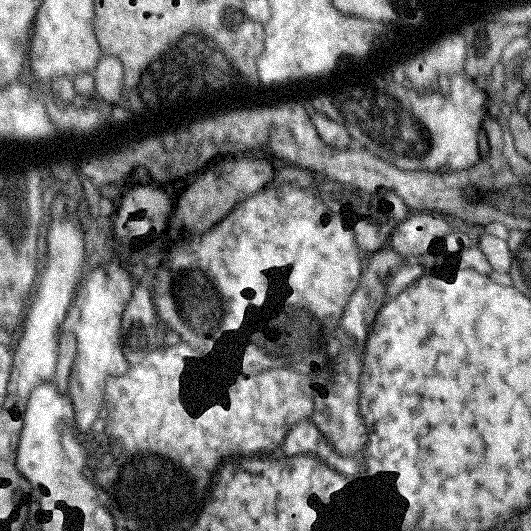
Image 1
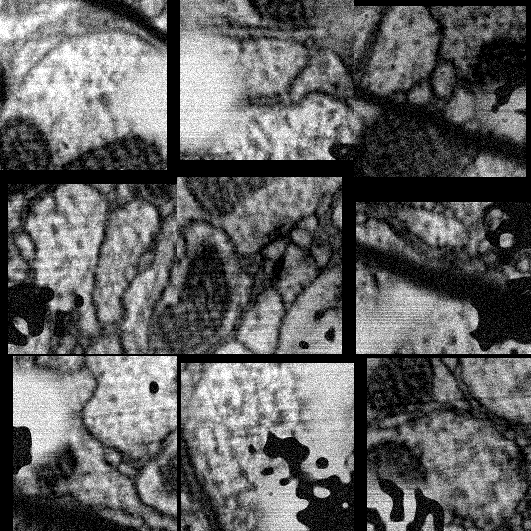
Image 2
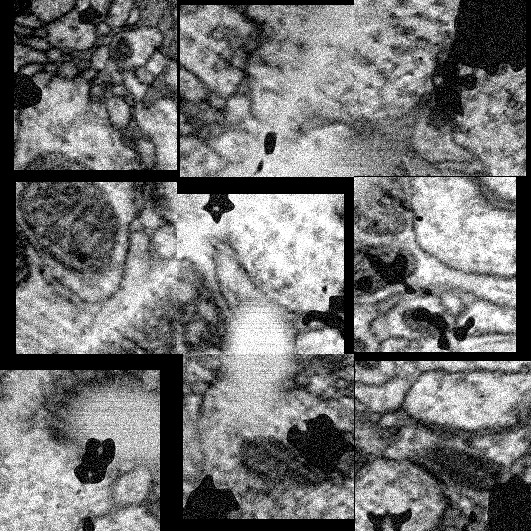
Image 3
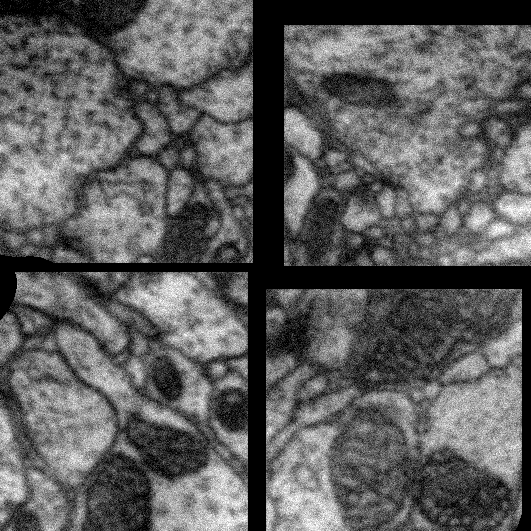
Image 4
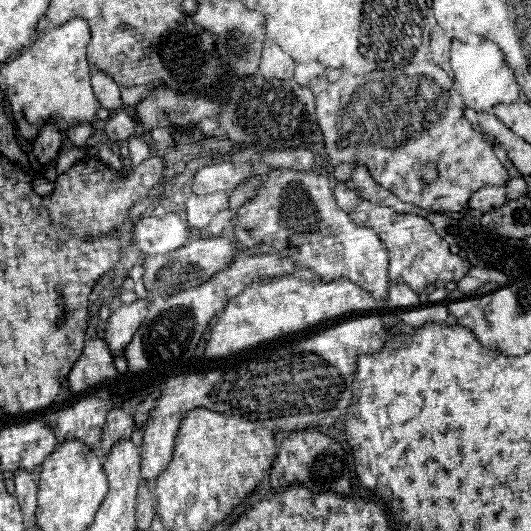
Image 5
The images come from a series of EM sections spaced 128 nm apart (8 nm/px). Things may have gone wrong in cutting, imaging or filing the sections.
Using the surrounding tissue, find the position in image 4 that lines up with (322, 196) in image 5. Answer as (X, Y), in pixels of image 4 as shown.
(315, 367)

